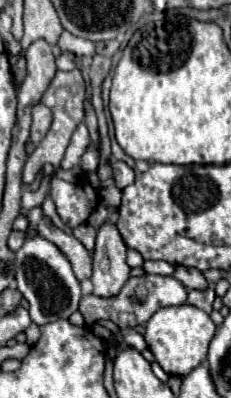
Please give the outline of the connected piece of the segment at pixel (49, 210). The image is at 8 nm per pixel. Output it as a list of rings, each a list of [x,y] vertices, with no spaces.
[[[50,194],[46,196],[46,200],[44,200],[44,204],[42,204],[42,210],[44,210],[44,214],[46,216],[50,216],[52,218],[52,222],[58,226],[58,228],[62,228],[62,230],[66,230],[66,232],[72,232],[68,226],[64,226],[64,222],[58,218],[58,212],[56,212],[56,206],[54,206],[54,202],[52,202],[52,198],[50,198]]]

